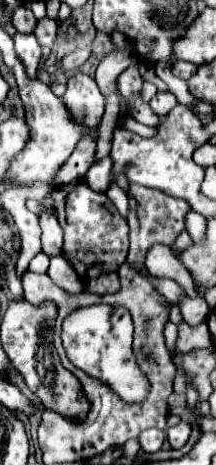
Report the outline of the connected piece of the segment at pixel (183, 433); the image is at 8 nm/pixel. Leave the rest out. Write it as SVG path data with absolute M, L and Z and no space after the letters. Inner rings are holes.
M180 421L176 427L170 427L170 429L166 431L166 435L168 435L170 447L172 447L172 449L180 449L180 447L184 447L184 443L186 443L188 437L190 437L190 427Z

